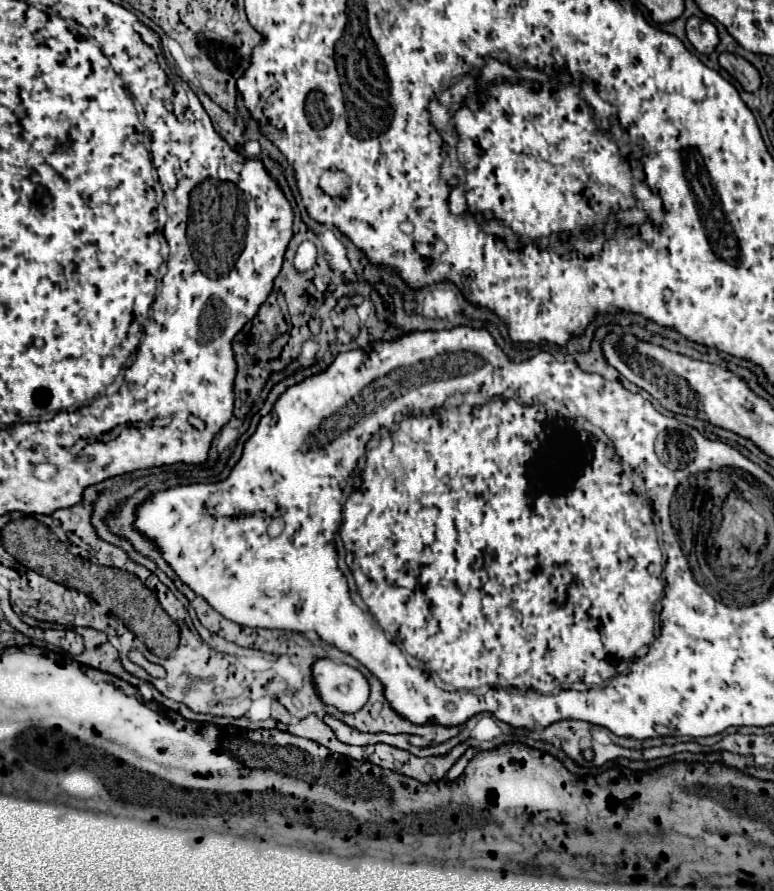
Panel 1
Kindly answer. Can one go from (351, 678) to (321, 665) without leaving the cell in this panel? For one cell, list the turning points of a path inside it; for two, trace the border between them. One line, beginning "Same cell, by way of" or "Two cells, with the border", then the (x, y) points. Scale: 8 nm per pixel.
Same cell, by way of (336, 679)

